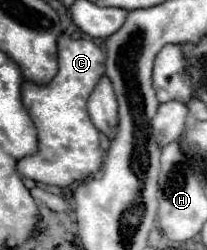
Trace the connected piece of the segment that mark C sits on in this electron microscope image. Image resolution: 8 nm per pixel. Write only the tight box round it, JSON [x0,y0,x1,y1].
[18,35,106,187]

